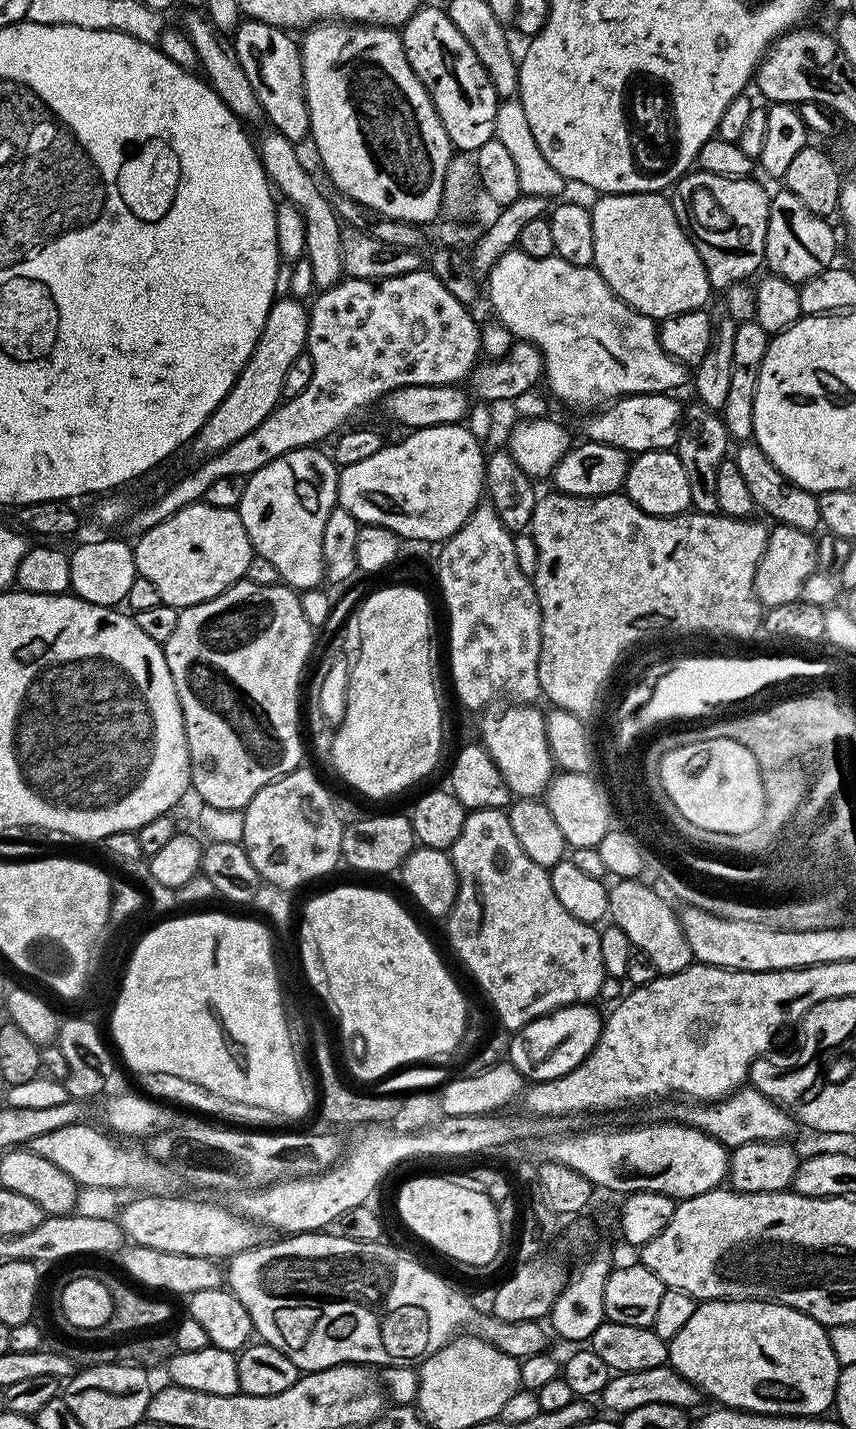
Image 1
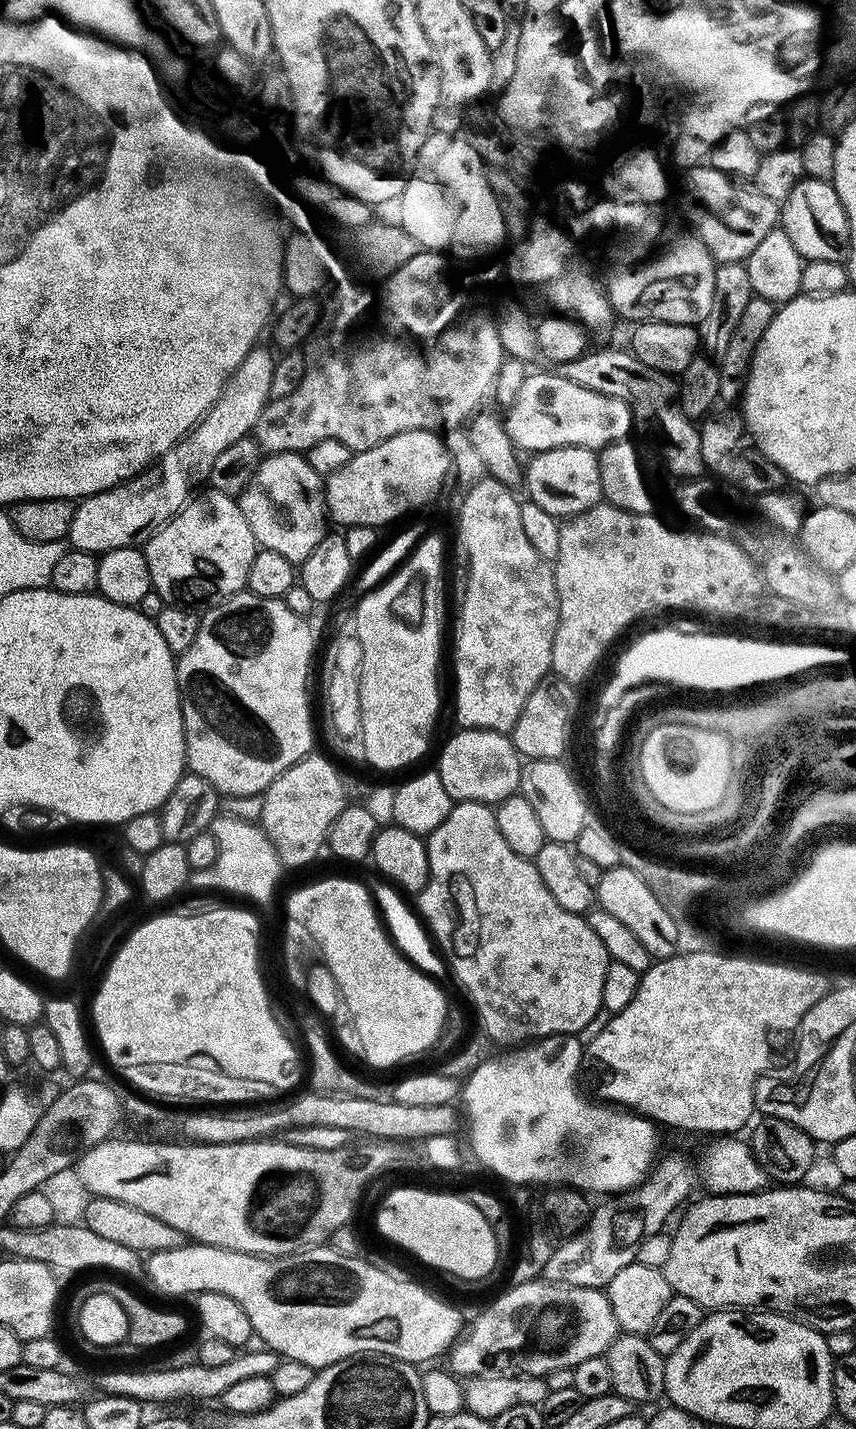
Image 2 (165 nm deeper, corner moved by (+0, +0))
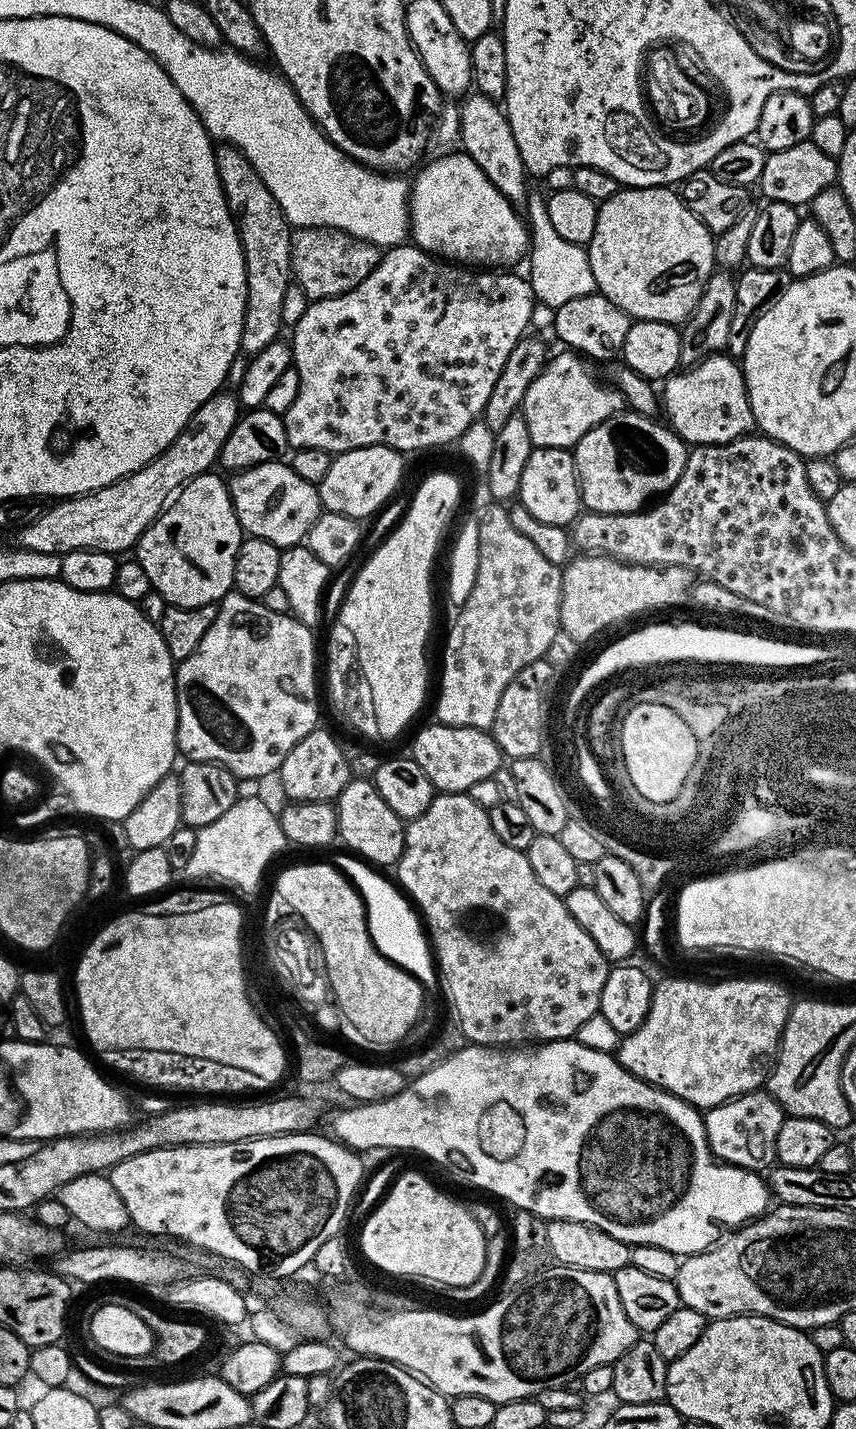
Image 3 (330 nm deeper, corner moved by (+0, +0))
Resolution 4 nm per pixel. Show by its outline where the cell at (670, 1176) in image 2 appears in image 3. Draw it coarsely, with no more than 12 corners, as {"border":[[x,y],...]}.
{"border":[[767,1090],[703,1113],[712,1155],[763,1173],[786,1113]]}

